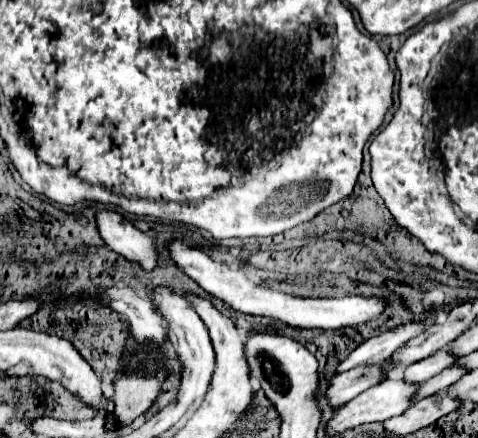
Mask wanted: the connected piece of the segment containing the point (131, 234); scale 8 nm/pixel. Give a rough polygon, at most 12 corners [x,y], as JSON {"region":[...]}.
{"region":[[112,210],[96,214],[106,246],[146,270],[156,266],[154,240]]}

